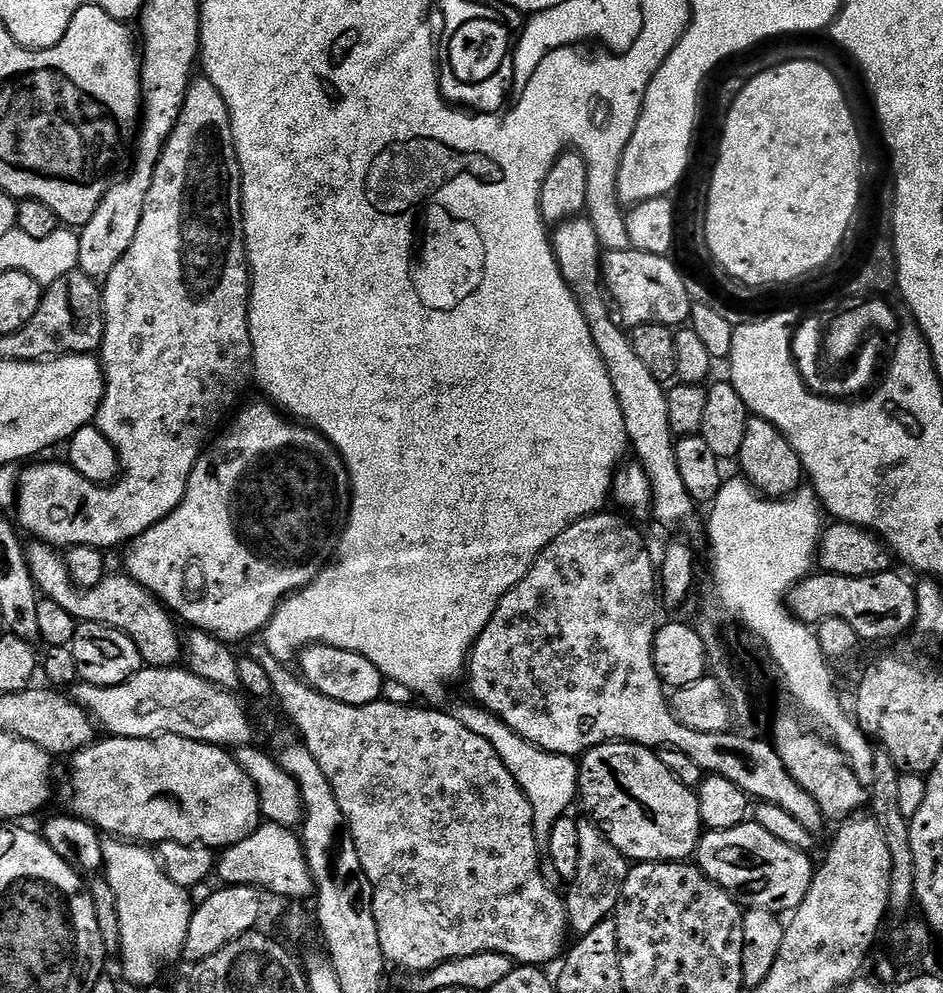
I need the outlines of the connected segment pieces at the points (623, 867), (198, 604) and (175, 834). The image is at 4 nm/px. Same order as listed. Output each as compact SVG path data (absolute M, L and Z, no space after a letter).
M591 819L579 821L578 874L574 874L574 878L567 885L568 896L566 892L563 897L569 929L577 937L590 934L590 930L594 930L598 922L609 919L615 913L629 867L630 861L604 837L602 829L596 827Z
M267 402L243 408L241 407L235 413L236 421L228 429L225 427L198 458L180 505L162 522L143 532L137 540L131 541L126 548L128 551L127 575L138 581L146 591L152 593L169 613L177 617L180 615L186 623L193 624L191 626L193 629L206 632L225 642L244 640L255 632L256 635L263 633L270 618L276 613L276 605L288 599L292 593L301 592L314 582L316 575L333 559L336 546L340 542L340 533L343 532L348 519L350 503L350 485L348 471L344 469L344 459L340 457L340 453L333 448L329 440L325 440L315 428L293 422Z
M174 734L153 736L151 740L113 735L104 739L108 740L97 739L71 757L73 776L70 812L87 820L105 837L145 846L182 842L223 850L231 844L242 842L242 838L260 827L262 817L258 790L229 749Z

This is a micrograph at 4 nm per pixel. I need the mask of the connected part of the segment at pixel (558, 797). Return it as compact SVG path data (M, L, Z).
M479 706L471 707L455 709L454 715L462 722L462 726L466 726L466 730L474 730L474 734L486 738L486 742L490 742L490 746L498 750L506 770L510 770L514 782L518 782L518 786L524 789L526 798L532 804L537 837L547 838L554 822L558 822L569 811L568 807L572 803L577 803L579 763L573 757L559 756L534 746L529 740L510 730L510 726L502 723L492 712Z

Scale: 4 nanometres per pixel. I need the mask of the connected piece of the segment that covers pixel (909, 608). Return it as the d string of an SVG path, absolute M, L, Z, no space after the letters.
M896 570L862 578L829 572L810 574L793 586L786 603L792 614L809 626L815 626L826 618L842 618L842 622L850 622L850 626L854 626L854 634L858 634L864 642L892 640L903 632L911 633L916 622L916 589L913 581L903 580Z

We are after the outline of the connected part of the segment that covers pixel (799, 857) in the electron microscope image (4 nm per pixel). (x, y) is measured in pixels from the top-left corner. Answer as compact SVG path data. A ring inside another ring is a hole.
M745 822L726 830L708 830L700 837L700 847L696 849L695 863L700 871L710 877L722 890L726 890L736 899L737 904L748 910L791 914L806 898L810 890L814 871L813 857L807 852L800 852L794 846L786 846L786 842L778 842L774 834L762 830L755 822Z

